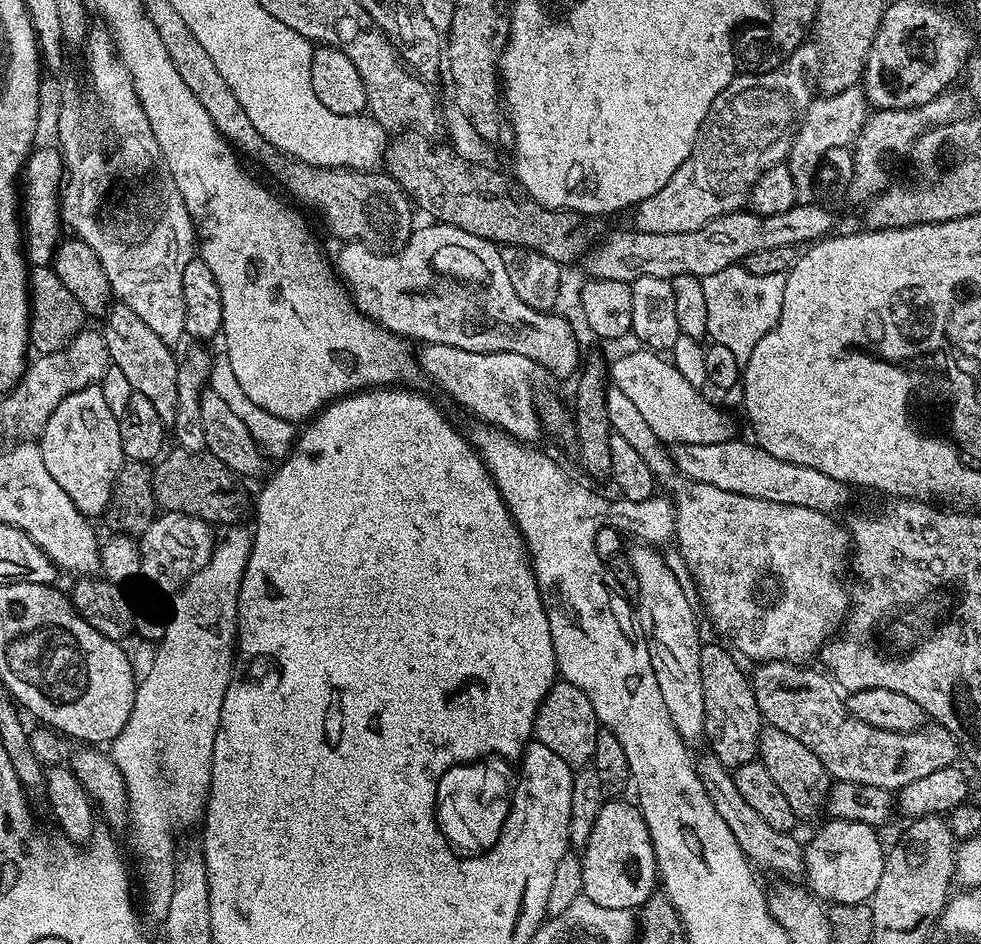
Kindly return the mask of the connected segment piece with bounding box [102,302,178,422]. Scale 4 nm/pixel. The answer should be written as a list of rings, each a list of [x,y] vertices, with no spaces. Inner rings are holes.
[[[121,302],[113,303],[108,315],[103,317],[102,324],[109,361],[116,364],[122,374],[126,374],[135,391],[146,394],[146,398],[154,402],[154,410],[158,410],[165,422],[172,421],[178,406],[178,360],[175,355],[172,357],[173,349],[142,322],[138,314]]]

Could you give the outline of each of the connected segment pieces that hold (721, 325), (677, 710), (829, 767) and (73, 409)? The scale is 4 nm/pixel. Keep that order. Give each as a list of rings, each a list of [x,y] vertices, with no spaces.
[[[733,266],[703,277],[706,290],[706,322],[708,336],[740,361],[754,354],[754,346],[778,322],[782,310],[782,290],[786,290],[786,275],[750,274],[743,266]]]
[[[633,543],[633,548],[627,549],[630,565],[638,578],[638,628],[648,644],[648,653],[652,655],[652,669],[658,682],[658,690],[662,690],[662,702],[666,702],[666,710],[670,710],[670,722],[674,722],[674,730],[686,742],[700,740],[704,735],[704,695],[702,694],[702,670],[700,669],[700,628],[696,625],[696,612],[684,593],[678,577],[672,573],[670,565],[664,561],[663,551],[655,547]]]
[[[765,660],[755,665],[750,679],[752,682],[752,689],[754,690],[754,698],[758,702],[758,710],[765,725],[784,730],[786,734],[790,734],[790,738],[798,738],[798,742],[802,742],[802,746],[806,746],[806,750],[810,750],[810,754],[814,754],[814,758],[818,758],[818,762],[822,762],[825,773],[833,781],[845,780],[846,782],[854,782],[862,786],[878,786],[879,788],[886,788],[889,790],[899,790],[915,782],[918,778],[923,778],[936,770],[942,770],[943,767],[950,767],[955,765],[958,760],[958,745],[956,740],[951,736],[945,728],[940,727],[939,724],[932,722],[927,725],[927,728],[920,729],[918,732],[895,732],[894,730],[878,730],[878,726],[870,726],[866,722],[859,720],[857,716],[853,716],[847,710],[836,712],[836,692],[838,693],[837,685],[834,683],[831,676],[825,674],[823,671],[815,672],[812,668],[804,668],[808,666],[801,666],[796,662],[789,662],[787,660]]]
[[[99,386],[83,388],[58,402],[50,422],[40,432],[38,443],[42,450],[42,462],[50,470],[50,478],[70,494],[70,502],[89,518],[104,516],[112,497],[112,487],[123,470],[126,457],[122,450],[120,422],[110,414],[106,398],[102,398]]]

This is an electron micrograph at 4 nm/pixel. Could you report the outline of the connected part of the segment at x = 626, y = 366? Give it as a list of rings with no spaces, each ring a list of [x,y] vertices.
[[[652,350],[628,352],[610,364],[610,380],[642,414],[650,430],[658,434],[665,445],[713,444],[733,439],[732,420],[724,412],[719,412],[701,389],[686,380],[679,373],[671,359]]]

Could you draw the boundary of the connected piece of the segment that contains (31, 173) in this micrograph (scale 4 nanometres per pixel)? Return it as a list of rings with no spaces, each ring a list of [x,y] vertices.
[[[57,147],[33,149],[21,173],[22,204],[24,207],[25,257],[33,267],[49,267],[61,239],[60,187],[65,175],[64,161]]]

